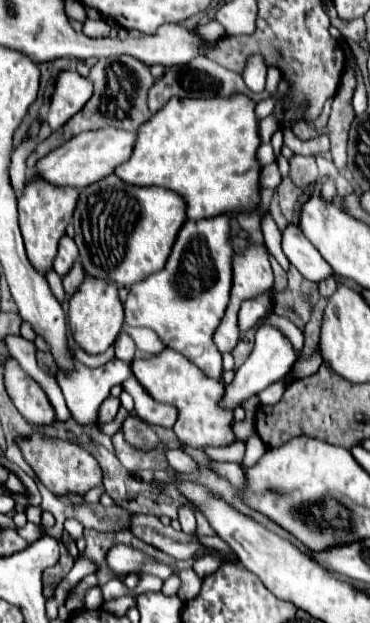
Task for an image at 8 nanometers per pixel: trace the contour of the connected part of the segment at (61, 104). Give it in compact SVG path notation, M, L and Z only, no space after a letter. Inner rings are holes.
M59 71L55 77L55 87L51 95L51 109L47 115L47 123L55 131L67 119L71 119L89 99L93 93L93 85L87 77L79 75L77 71Z

